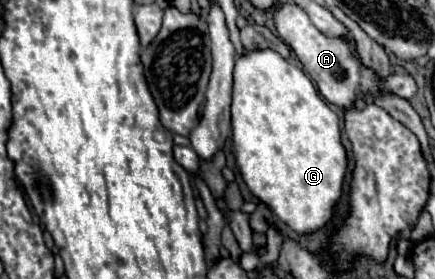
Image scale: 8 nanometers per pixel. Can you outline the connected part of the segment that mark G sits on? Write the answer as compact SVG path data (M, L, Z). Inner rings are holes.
M271 49L247 51L235 61L231 119L235 157L249 191L269 205L269 209L299 235L309 235L325 227L333 219L335 205L341 197L347 171L347 151L341 143L339 117L319 97L309 77Z

